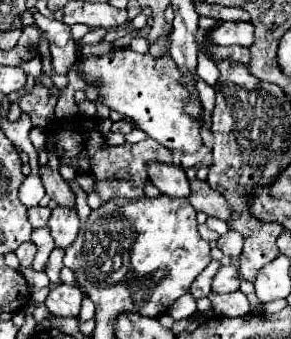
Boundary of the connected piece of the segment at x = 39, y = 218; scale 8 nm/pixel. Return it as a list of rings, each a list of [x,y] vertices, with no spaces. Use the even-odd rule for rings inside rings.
[[[33,206],[33,208],[27,210],[27,216],[29,216],[29,222],[31,222],[33,228],[43,228],[43,226],[47,226],[51,210],[49,208],[41,208],[41,206]]]

